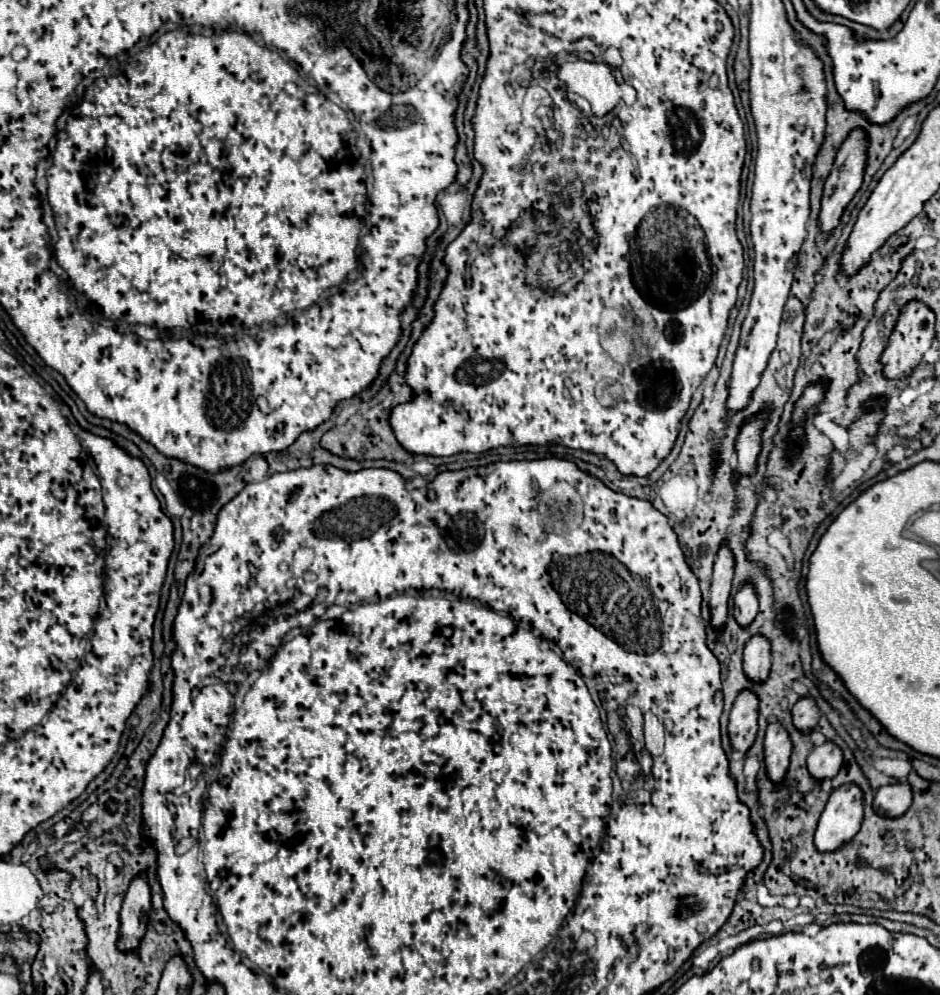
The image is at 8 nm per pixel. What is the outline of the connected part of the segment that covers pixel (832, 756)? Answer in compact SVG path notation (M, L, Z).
M832 741L814 747L808 755L808 771L812 773L812 777L816 777L816 781L836 777L840 767L842 767L842 751Z

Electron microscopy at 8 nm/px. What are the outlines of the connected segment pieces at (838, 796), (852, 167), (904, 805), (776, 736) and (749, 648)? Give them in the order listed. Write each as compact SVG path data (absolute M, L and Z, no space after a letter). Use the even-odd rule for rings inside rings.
M854 783L834 789L814 833L816 849L820 853L836 851L852 841L862 825L862 809L862 791Z
M852 129L852 133L848 133L848 137L844 139L842 147L838 149L836 161L832 165L832 171L826 179L824 185L824 197L822 197L822 211L820 211L820 229L824 233L824 237L828 237L832 233L832 229L840 223L842 211L844 207L852 201L852 197L856 195L856 191L862 185L864 179L864 167L866 167L866 149L868 149L868 135L864 133L864 129Z
M906 781L884 785L874 795L874 811L880 817L900 817L912 805L912 789Z
M770 723L764 739L764 763L766 763L766 775L774 785L780 785L786 777L790 751L792 743L786 729L780 723Z
M754 635L744 649L744 675L750 681L766 681L770 673L770 643L762 635Z

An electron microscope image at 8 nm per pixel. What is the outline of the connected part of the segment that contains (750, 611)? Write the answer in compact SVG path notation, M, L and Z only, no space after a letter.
M746 583L734 597L734 619L740 627L748 627L758 613L758 599L750 583Z

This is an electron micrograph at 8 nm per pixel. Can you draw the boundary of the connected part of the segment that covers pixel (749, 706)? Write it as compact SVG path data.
M744 689L730 711L730 721L728 721L728 735L734 751L746 753L756 739L758 733L758 699Z

